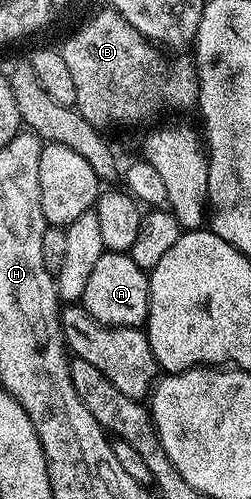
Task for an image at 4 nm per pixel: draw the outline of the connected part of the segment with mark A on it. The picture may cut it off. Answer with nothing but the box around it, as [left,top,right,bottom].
[81,250,151,328]

